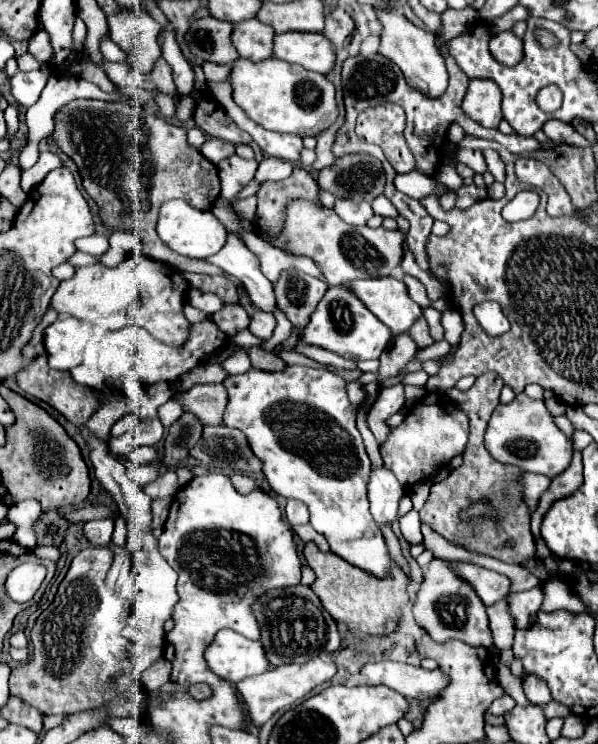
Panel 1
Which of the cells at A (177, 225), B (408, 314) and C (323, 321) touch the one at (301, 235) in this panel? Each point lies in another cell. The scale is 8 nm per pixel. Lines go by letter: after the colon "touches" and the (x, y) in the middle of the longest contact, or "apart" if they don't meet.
A: apart
B: touches (367, 278)
C: touches (336, 285)

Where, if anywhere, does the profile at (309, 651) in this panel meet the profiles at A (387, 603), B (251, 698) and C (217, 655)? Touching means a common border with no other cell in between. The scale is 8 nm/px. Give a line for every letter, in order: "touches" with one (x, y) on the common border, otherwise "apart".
A: touches (322, 604)
B: touches (298, 662)
C: touches (264, 653)

